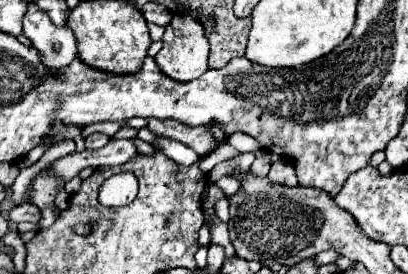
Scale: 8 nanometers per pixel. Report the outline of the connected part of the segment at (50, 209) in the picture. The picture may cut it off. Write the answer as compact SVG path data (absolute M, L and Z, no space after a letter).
M43 170L39 174L39 178L33 180L33 186L31 186L31 204L39 206L41 210L41 220L39 220L39 226L41 228L49 228L57 216L59 216L59 208L55 206L55 194L57 190L61 188L61 180L55 178L55 176L49 176L49 170Z

